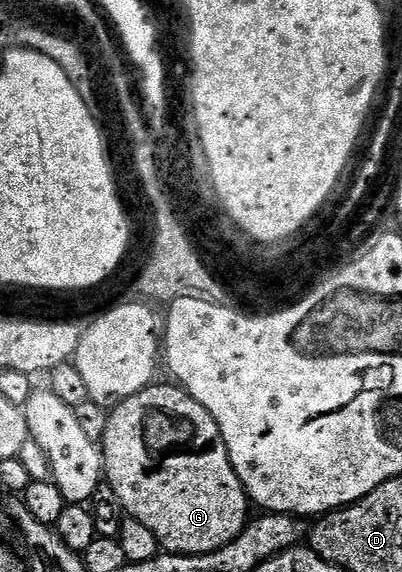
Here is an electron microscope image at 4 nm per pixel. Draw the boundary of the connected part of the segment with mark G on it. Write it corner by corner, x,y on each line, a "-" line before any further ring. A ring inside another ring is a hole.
153,382
138,394
121,400
119,404
108,412
108,421
106,422
106,430
102,441
103,479
106,481
107,487
112,489
116,496
116,503
120,505
121,509
131,519
142,522
142,526
148,527
150,534
154,534
154,538
158,538
160,547
165,553
174,556
204,556
207,552
216,552
219,548
225,548
232,540
239,538
250,520
250,515
248,516
250,501
248,495
244,493
244,487
234,470
234,466
230,462
228,451
226,450
226,442
218,430
218,422
214,422
214,418
210,418
206,406
198,403
190,393
184,391
183,388
175,383
167,383
159,384
159,382

